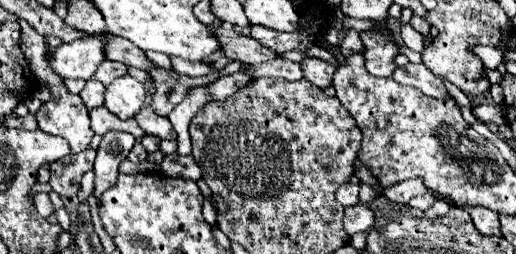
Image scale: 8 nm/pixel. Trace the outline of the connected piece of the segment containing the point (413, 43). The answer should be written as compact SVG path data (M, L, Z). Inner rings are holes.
M404 25L404 27L402 27L402 39L404 39L404 45L406 45L408 49L422 53L422 49L424 49L424 37L422 37L420 33L416 33L416 31L412 29L412 25Z

